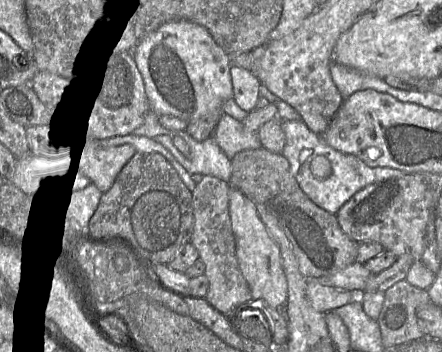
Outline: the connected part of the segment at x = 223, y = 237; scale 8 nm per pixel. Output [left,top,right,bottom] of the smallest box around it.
[191,176,253,316]

